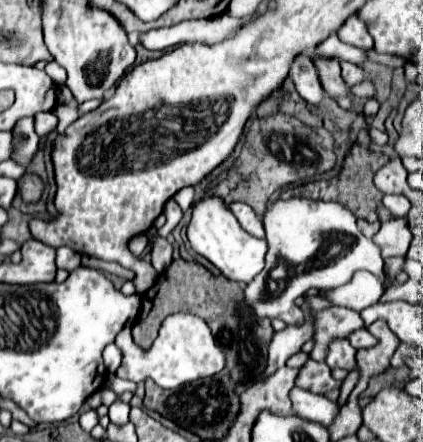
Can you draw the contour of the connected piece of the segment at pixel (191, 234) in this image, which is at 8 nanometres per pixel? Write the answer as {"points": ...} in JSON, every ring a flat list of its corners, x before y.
{"points":[[207,196,193,204,191,222,187,226,187,238,191,248,203,258,207,258,211,264,215,264,221,274,229,280,251,282,253,276,263,270,267,242,243,232,237,218,231,214,231,210,219,196]]}

